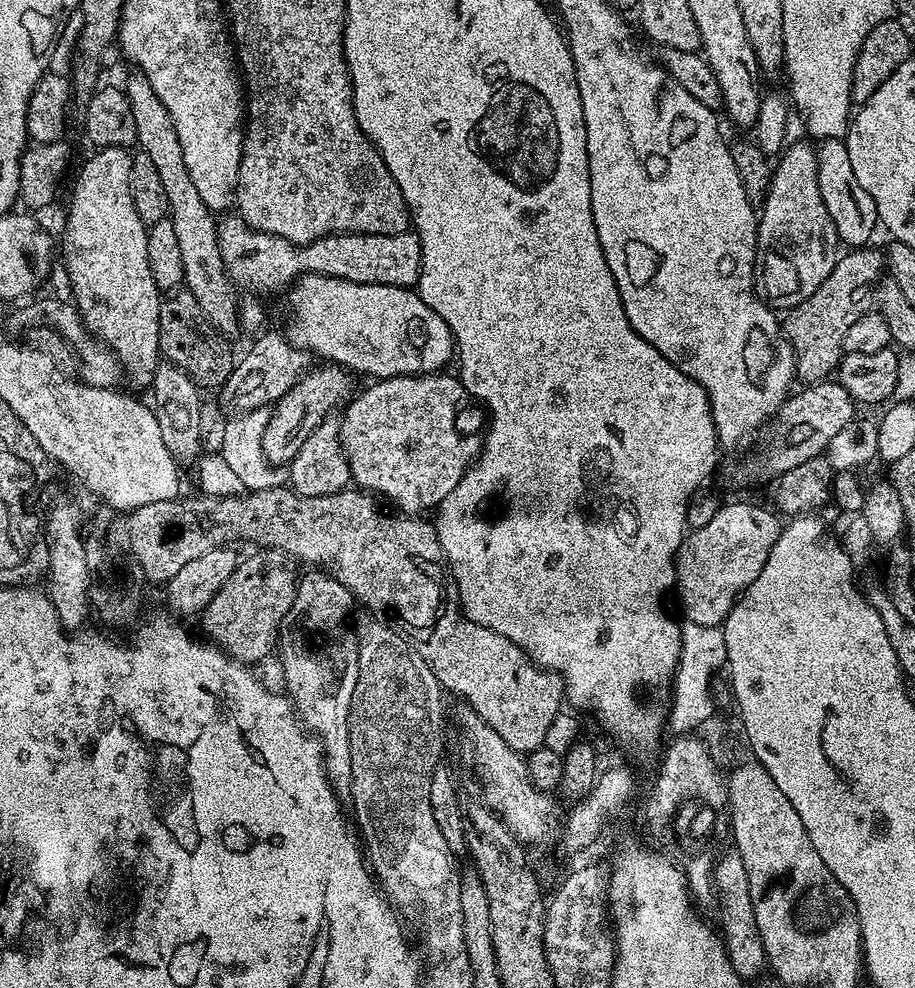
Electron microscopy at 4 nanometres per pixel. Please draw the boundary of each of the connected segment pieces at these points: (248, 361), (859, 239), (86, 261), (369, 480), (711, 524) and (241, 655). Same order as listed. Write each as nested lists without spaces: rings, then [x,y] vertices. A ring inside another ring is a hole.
[[[283,331],[264,332],[253,342],[252,349],[235,361],[232,373],[218,389],[218,400],[225,409],[233,408],[231,411],[236,414],[268,408],[295,386],[309,367],[309,353],[294,347]]]
[[[821,140],[816,148],[818,162],[818,190],[822,194],[822,202],[826,206],[826,214],[830,214],[830,222],[834,222],[836,239],[849,249],[863,248],[868,240],[878,232],[878,217],[874,198],[858,186],[858,178],[854,178],[854,169],[850,166],[850,154],[844,140]]]
[[[98,148],[91,153],[93,156],[80,168],[76,181],[72,184],[72,197],[68,200],[68,217],[64,220],[64,237],[58,240],[58,252],[64,255],[64,272],[68,275],[68,284],[72,287],[71,303],[76,305],[80,312],[82,322],[87,326],[92,335],[99,337],[108,345],[120,362],[123,375],[136,388],[147,389],[152,383],[156,367],[162,363],[160,355],[160,331],[158,330],[158,314],[160,313],[160,302],[162,290],[156,285],[156,279],[150,272],[150,263],[147,262],[147,236],[148,228],[142,222],[142,218],[136,209],[134,194],[130,190],[130,166],[132,165],[133,153],[127,148]]]
[[[421,374],[377,379],[365,392],[357,391],[347,401],[343,409],[344,417],[340,416],[338,420],[341,450],[348,460],[351,479],[361,489],[380,498],[385,496],[392,503],[389,505],[404,514],[424,514],[427,508],[435,509],[442,498],[446,498],[446,494],[450,494],[450,490],[462,482],[474,464],[471,450],[464,448],[463,434],[456,432],[460,403],[466,400],[464,386],[455,375],[444,375]]]
[[[732,502],[723,503],[705,526],[692,530],[680,544],[675,559],[676,591],[680,594],[685,619],[702,625],[723,625],[741,593],[761,574],[770,549],[781,536],[783,525],[781,517],[773,509],[768,510],[750,502]]]
[[[275,550],[253,552],[256,552],[253,556],[245,560],[243,557],[237,563],[234,574],[226,578],[222,590],[214,594],[202,613],[203,635],[220,651],[249,666],[277,647],[280,627],[294,602],[298,583],[298,572],[291,568],[293,565],[284,553]]]

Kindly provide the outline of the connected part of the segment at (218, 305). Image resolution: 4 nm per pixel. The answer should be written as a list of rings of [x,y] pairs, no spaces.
[[[133,74],[128,84],[123,85],[123,90],[128,95],[130,111],[134,114],[136,144],[147,154],[150,162],[154,162],[166,190],[168,216],[173,222],[182,258],[183,287],[194,294],[198,306],[202,306],[202,314],[206,314],[208,321],[219,330],[221,336],[232,338],[242,328],[241,305],[236,304],[237,289],[224,270],[222,250],[218,246],[216,233],[217,217],[208,209],[206,202],[202,202],[194,181],[190,179],[190,172],[186,170],[186,158],[182,158],[182,144],[178,142],[178,130],[174,130],[174,122],[166,106],[162,106],[162,98],[154,94],[154,86],[150,86],[145,76]]]

